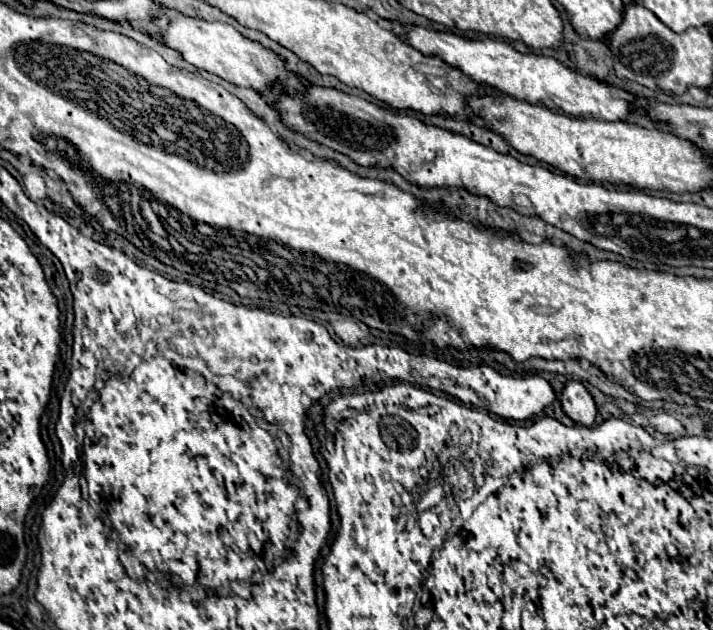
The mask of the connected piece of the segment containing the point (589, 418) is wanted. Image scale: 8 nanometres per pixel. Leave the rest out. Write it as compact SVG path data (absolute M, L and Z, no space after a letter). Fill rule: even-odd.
M570 380L564 386L560 402L562 402L562 410L566 412L568 418L572 418L576 424L592 426L592 422L596 418L596 404L580 382Z

